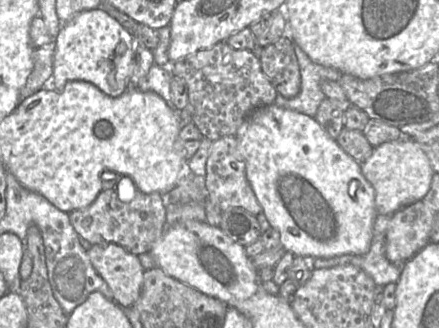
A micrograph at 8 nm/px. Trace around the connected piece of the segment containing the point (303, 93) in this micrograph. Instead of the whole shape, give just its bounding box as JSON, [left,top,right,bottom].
[275,45,343,118]

